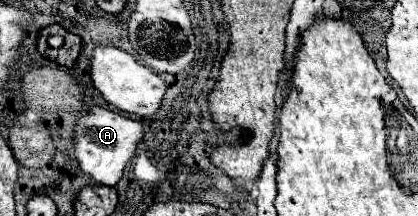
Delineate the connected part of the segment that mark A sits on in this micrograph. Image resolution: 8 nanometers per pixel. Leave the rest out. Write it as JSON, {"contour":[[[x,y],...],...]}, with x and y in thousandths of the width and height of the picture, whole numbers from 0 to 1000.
{"contour":[[[222,495],[175,569],[175,597],[170,597],[175,736],[184,745],[184,773],[232,847],[275,866],[294,810],[304,745],[323,727],[323,690],[337,644],[342,644],[337,560],[299,542],[294,523],[280,523],[266,505]]]}

